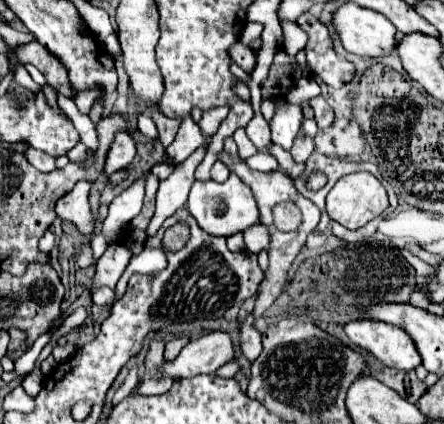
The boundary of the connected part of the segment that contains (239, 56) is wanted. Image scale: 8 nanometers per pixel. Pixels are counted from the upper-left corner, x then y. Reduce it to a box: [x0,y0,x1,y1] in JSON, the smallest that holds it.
[228,42,256,70]

